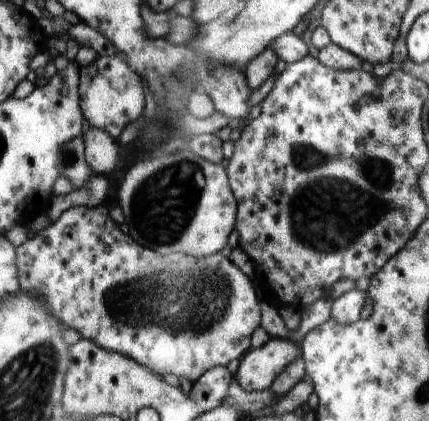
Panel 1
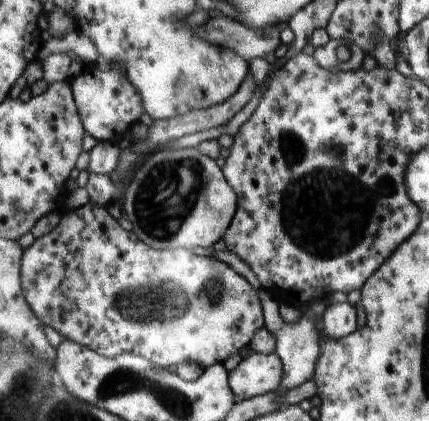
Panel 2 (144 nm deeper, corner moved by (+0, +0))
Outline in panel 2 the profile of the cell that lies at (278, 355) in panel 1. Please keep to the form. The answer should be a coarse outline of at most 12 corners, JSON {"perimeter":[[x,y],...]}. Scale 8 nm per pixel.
{"perimeter":[[249,352],[229,372],[237,402],[277,392],[283,362]]}

